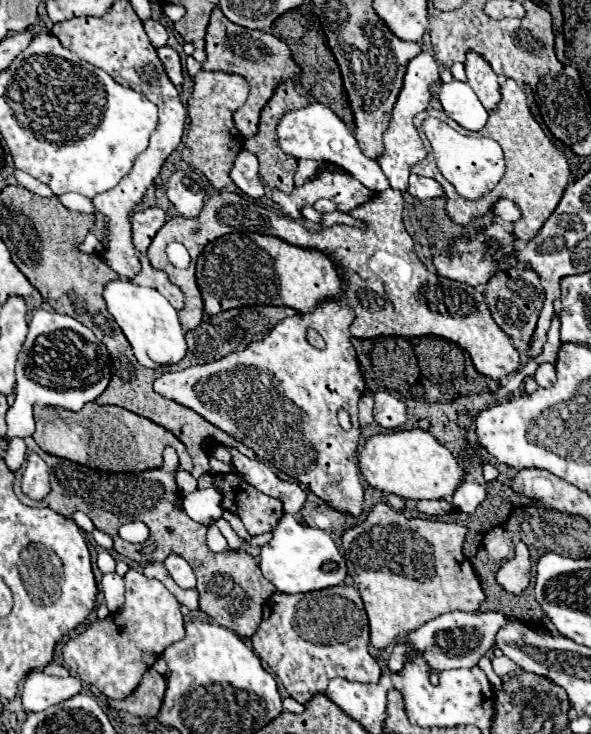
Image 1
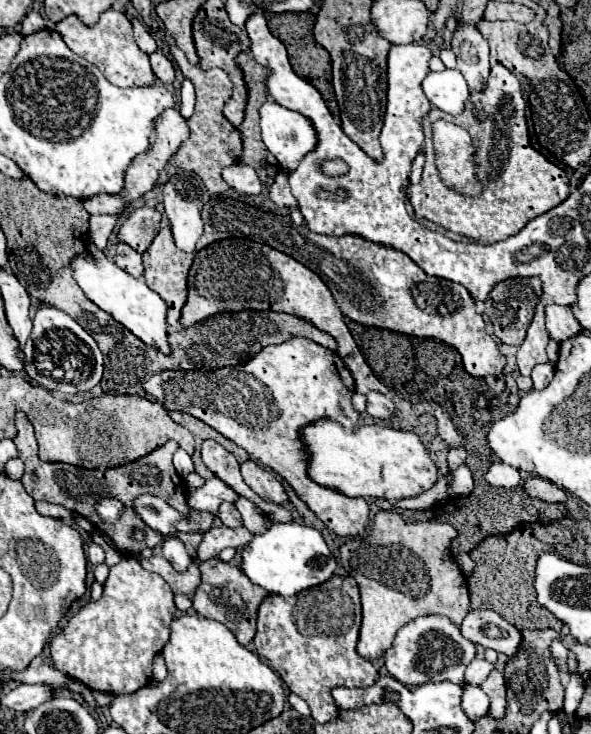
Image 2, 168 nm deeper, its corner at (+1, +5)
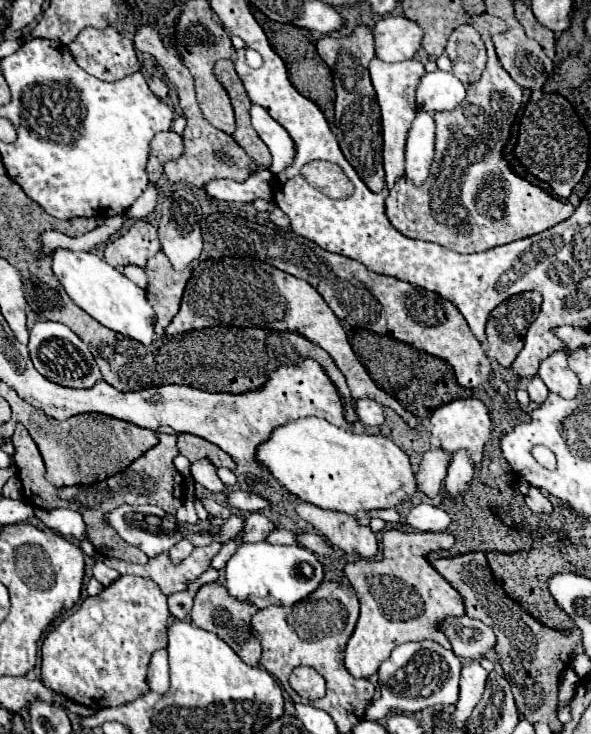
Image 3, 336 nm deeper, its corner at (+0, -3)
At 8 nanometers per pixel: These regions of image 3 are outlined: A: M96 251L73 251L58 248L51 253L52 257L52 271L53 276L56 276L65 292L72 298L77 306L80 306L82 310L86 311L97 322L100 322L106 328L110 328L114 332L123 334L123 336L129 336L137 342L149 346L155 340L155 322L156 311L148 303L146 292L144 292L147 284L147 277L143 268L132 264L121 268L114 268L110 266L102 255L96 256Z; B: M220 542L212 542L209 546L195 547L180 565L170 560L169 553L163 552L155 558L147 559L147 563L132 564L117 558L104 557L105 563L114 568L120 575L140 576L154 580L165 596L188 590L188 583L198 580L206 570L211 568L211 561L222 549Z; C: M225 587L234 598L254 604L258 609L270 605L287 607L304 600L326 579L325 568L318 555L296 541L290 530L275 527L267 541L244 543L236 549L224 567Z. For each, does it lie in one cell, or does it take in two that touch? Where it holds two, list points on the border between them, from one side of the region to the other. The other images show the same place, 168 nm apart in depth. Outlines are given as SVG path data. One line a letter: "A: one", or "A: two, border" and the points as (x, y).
A: two, border (120, 268), (127, 277), (143, 289)
B: one
C: two, border (267, 541), (275, 544), (296, 543)

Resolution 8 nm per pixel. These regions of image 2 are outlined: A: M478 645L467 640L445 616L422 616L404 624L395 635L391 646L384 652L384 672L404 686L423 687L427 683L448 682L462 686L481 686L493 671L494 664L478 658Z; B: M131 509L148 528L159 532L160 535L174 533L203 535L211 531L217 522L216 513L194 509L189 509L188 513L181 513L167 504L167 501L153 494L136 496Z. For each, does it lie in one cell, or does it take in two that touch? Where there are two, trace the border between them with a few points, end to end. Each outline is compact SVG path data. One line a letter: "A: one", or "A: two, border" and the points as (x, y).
A: two, border (477, 656), (464, 669), (463, 680), (466, 683)
B: one

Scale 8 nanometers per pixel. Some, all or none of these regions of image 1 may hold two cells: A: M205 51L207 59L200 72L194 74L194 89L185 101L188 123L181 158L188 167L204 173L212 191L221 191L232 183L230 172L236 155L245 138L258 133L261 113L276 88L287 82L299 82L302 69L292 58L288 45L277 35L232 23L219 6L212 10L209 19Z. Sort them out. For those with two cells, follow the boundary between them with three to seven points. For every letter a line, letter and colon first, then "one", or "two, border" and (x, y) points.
A: two, border (202, 69), (237, 73), (249, 84), (247, 99), (232, 116), (235, 128), (244, 138)

